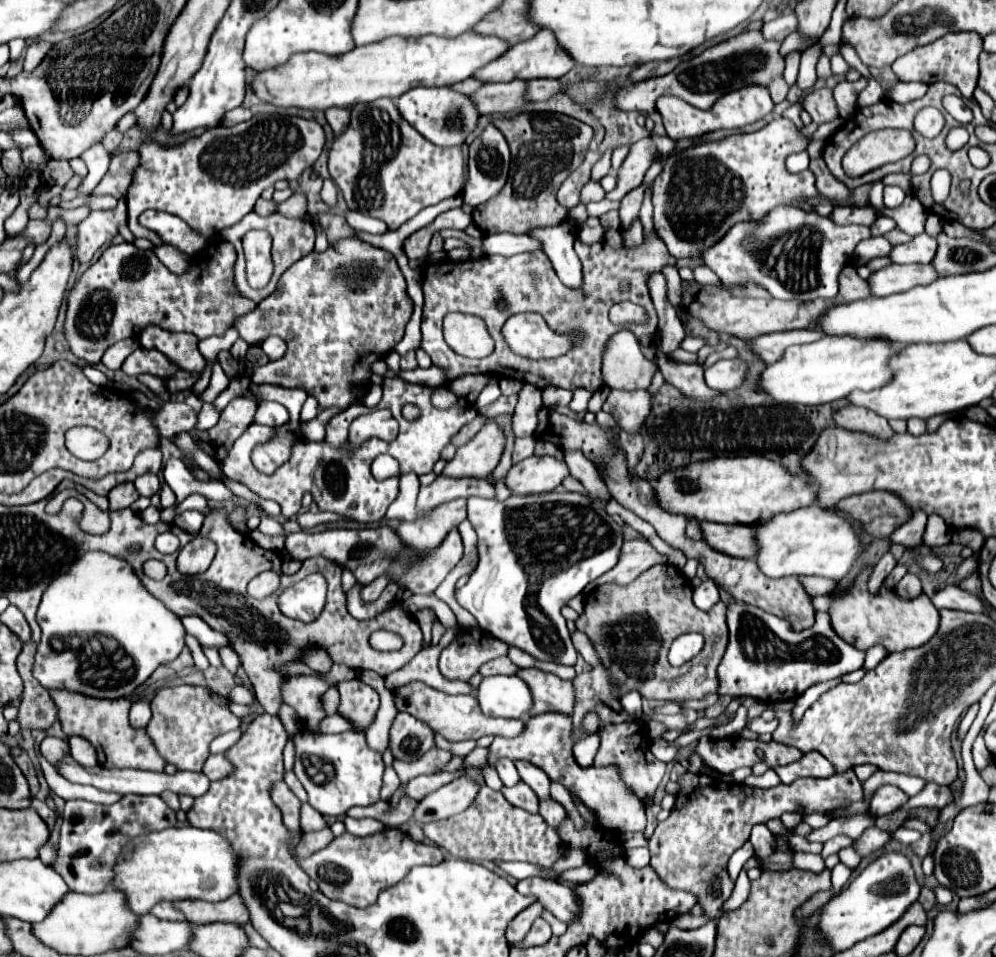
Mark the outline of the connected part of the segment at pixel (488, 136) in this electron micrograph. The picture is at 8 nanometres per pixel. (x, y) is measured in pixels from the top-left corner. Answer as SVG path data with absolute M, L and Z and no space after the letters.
M487 125L485 131L481 133L481 137L469 145L469 177L467 177L465 191L461 193L463 201L471 207L477 207L477 205L493 199L497 195L497 191L501 191L503 185L507 183L509 163L511 163L511 155L509 155L509 145L507 145L503 133L495 125Z

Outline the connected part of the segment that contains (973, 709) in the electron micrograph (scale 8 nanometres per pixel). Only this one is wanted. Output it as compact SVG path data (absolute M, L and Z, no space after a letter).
M973 703L973 705L969 707L969 711L965 713L965 717L961 719L961 723L959 723L959 737L965 735L965 729L969 729L969 725L973 723L973 719L977 717L977 711L979 711L979 703Z

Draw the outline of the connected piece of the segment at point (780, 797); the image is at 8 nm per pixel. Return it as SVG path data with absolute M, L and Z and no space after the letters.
M853 769L835 773L825 779L797 779L791 785L777 785L773 789L753 789L753 787L743 787L737 783L727 783L723 779L715 779L709 775L691 775L691 773L681 775L679 785L681 789L677 793L671 815L663 823L657 825L653 837L649 839L651 867L659 873L661 879L665 879L665 883L669 883L669 887L693 891L699 897L699 903L703 905L705 915L713 921L719 921L725 915L723 903L729 899L734 889L734 883L727 875L727 861L749 839L753 825L767 823L769 819L779 819L787 811L801 813L801 815L833 813L843 805L863 799L863 787Z

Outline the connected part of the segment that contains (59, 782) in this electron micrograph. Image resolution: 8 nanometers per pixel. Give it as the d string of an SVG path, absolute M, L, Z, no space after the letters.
M37 755L37 757L39 757L39 765L43 769L43 775L45 775L51 791L55 795L63 797L65 801L69 801L69 799L85 799L85 801L91 801L91 803L113 805L123 797L123 795L117 795L113 791L101 791L101 789L95 789L95 787L89 787L89 785L73 785L73 783L65 781L45 757L41 757L41 755Z

